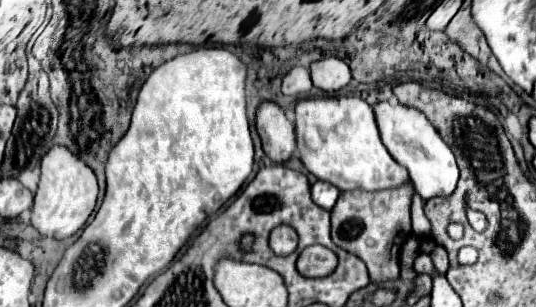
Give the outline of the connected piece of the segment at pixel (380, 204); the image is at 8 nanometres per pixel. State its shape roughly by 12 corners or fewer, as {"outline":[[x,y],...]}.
{"outline":[[412,182],[342,192],[332,240],[372,282],[400,274]]}

